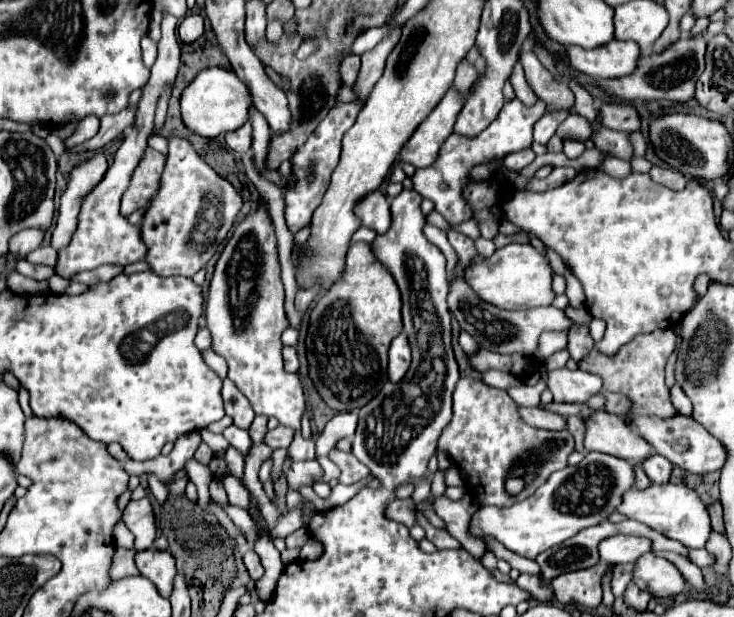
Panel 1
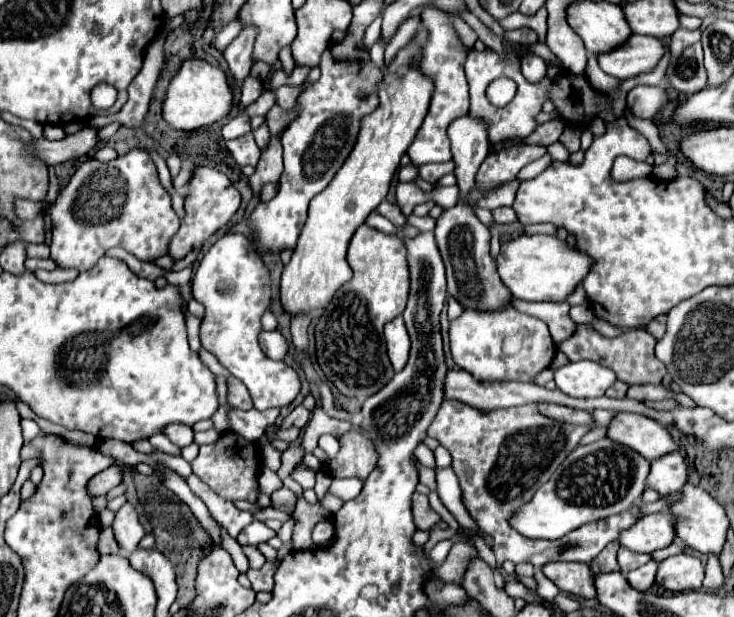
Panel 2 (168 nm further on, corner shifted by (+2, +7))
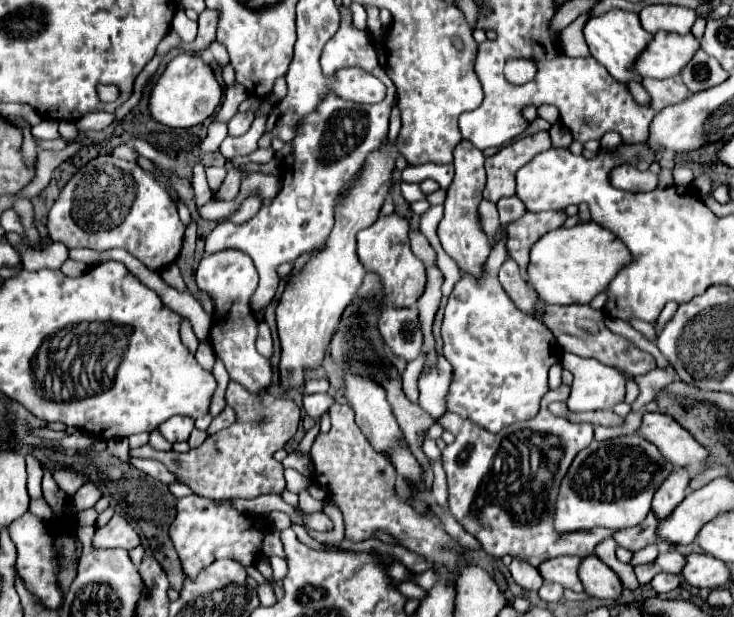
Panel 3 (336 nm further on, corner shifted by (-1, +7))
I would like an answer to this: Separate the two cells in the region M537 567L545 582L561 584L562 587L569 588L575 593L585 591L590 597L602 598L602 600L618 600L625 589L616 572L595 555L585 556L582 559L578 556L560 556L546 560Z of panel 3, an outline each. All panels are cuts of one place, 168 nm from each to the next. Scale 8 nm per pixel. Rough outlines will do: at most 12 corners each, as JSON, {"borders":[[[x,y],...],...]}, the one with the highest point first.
{"borders":[[[595,555],[581,559],[578,576],[590,597],[618,600],[625,589]],[[560,556],[537,567],[545,582],[575,593],[584,588],[578,556]]]}

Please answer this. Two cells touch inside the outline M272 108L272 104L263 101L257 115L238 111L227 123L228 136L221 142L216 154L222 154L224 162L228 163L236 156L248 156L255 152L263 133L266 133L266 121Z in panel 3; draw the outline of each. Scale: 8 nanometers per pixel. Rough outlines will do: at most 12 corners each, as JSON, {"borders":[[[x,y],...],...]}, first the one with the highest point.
{"borders":[[[263,101],[251,128],[226,136],[216,154],[228,163],[259,148],[272,104]],[[238,111],[229,120],[228,135],[242,136],[255,120],[252,112]]]}

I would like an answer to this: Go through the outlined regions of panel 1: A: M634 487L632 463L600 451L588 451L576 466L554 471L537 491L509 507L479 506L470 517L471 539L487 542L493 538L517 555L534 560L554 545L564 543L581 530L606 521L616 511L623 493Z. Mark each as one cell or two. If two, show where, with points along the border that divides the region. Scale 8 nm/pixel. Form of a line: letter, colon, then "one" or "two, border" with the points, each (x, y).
A: one

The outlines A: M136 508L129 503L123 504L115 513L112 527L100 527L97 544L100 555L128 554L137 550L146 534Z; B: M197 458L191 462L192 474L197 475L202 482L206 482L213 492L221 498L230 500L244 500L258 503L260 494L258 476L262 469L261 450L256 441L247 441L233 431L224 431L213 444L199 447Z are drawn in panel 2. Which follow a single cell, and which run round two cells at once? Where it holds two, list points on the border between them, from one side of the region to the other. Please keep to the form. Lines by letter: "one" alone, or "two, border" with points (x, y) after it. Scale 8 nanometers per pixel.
A: two, border (112, 527), (111, 531), (114, 540), (123, 553)
B: one

